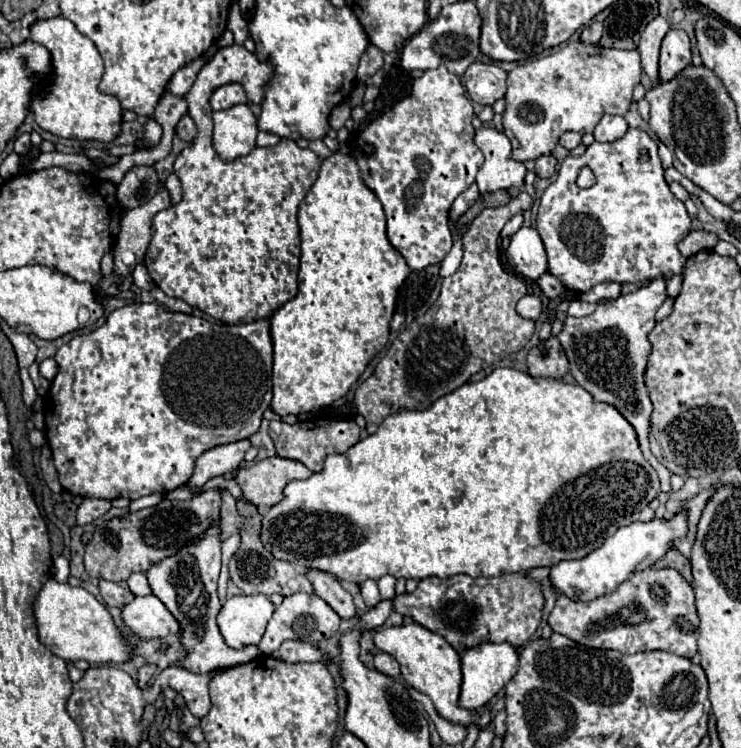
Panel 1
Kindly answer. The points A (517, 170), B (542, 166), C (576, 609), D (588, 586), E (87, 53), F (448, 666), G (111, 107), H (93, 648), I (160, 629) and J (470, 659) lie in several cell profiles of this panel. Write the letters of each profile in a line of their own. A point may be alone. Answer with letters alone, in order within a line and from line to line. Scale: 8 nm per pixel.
A
B
C
D
E G
F
H
I
J

